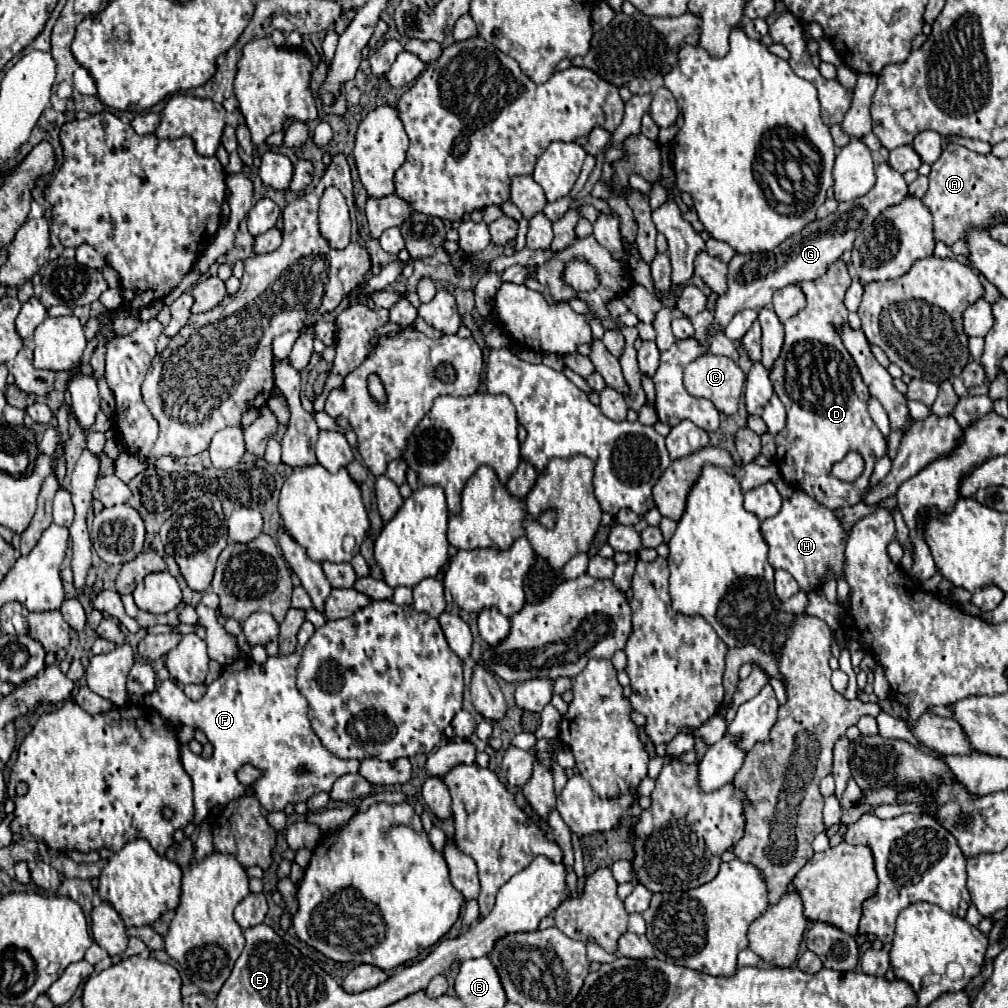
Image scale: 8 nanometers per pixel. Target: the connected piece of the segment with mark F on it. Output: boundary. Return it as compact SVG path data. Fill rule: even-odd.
M306 620L298 630L296 650L288 656L268 658L264 664L258 664L252 658L240 658L240 660L232 662L230 666L226 666L222 670L220 678L216 678L208 686L206 694L198 702L190 700L176 686L174 680L164 680L148 696L148 702L152 704L152 708L156 708L166 720L170 720L172 724L184 724L184 726L190 726L190 728L200 728L206 734L206 738L210 740L210 744L214 746L214 754L208 760L200 758L192 752L182 752L180 754L182 766L194 782L194 808L196 808L194 824L196 826L200 826L200 822L206 818L210 808L214 808L218 804L228 804L230 800L236 800L246 792L244 786L236 778L236 770L242 764L254 764L256 768L262 770L262 778L256 780L254 790L256 790L256 796L258 796L260 804L268 812L284 810L288 804L306 802L310 796L314 796L318 792L328 792L330 794L332 784L340 776L358 772L358 768L360 768L358 760L342 760L342 758L334 756L332 752L328 752L328 748L324 748L320 738L312 732L310 720L308 720L308 702L296 688L296 668L298 668L298 662L300 662L300 656L302 656L302 648L308 642L308 638L312 636L312 632L314 632L314 626ZM298 768L304 768L304 774L296 774Z

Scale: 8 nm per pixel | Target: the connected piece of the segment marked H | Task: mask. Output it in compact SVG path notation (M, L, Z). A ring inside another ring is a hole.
M794 490L790 500L782 502L782 508L776 516L762 520L762 536L768 544L768 558L774 568L788 570L802 590L820 588L826 578L826 566L832 566L834 578L844 574L844 546L846 534L838 524L834 510L824 508L804 490Z

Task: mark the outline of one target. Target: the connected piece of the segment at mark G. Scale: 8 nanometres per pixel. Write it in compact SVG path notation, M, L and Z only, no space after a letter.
M882 162L876 168L876 184L874 188L852 200L852 202L840 202L838 210L828 214L822 220L814 220L806 224L796 236L790 236L784 244L776 246L770 252L758 252L758 254L736 254L728 262L728 292L726 296L720 296L716 300L714 310L714 330L724 330L726 324L732 320L732 316L738 310L744 308L764 308L770 306L772 294L788 284L800 284L804 280L816 280L822 276L838 258L842 258L844 252L848 252L856 240L856 236L870 226L876 216L886 210L892 204L902 202L908 196L908 184L900 172L896 172L888 162Z

